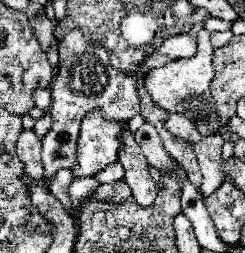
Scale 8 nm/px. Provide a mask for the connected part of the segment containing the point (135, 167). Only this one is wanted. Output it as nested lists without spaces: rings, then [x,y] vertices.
[[[123,130],[119,140],[121,148],[117,156],[125,168],[125,182],[131,186],[137,204],[149,206],[157,196],[157,182],[149,178],[149,162],[141,156],[141,148],[137,148],[137,142],[129,130]]]

